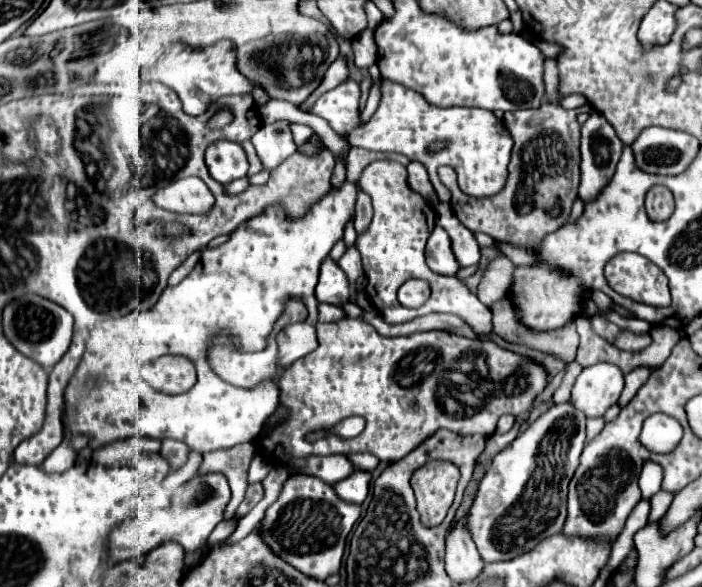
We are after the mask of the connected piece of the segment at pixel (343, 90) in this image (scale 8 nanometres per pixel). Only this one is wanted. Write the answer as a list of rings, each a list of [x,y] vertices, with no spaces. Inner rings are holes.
[[[344,81],[338,87],[326,91],[308,113],[322,115],[330,123],[330,127],[346,137],[352,131],[352,121],[358,121],[358,101],[360,101],[360,87],[354,81]]]

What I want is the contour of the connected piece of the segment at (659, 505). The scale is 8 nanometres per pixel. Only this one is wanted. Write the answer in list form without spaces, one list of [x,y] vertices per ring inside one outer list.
[[[658,491],[654,497],[652,497],[652,513],[650,513],[650,521],[658,521],[662,515],[664,515],[664,511],[670,507],[670,503],[672,503],[672,499],[674,499],[674,493],[666,493],[666,491]]]

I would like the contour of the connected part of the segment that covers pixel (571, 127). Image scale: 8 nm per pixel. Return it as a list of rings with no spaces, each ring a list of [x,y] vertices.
[[[544,103],[538,109],[524,109],[524,111],[510,111],[504,113],[504,125],[510,131],[512,139],[514,139],[514,147],[512,147],[512,159],[508,165],[508,179],[506,185],[502,187],[500,193],[490,195],[490,197],[470,197],[466,193],[460,191],[458,183],[456,183],[456,173],[452,167],[440,167],[438,175],[440,181],[450,189],[452,199],[452,211],[456,213],[456,217],[462,221],[464,227],[468,227],[470,231],[480,231],[490,235],[492,239],[498,241],[510,241],[514,245],[522,245],[526,249],[534,249],[536,243],[546,235],[556,231],[558,227],[562,227],[568,217],[570,217],[570,209],[574,199],[578,197],[578,179],[580,179],[580,123],[576,121],[578,113],[582,111],[590,111],[590,103],[578,107],[578,109],[564,109],[556,103]]]

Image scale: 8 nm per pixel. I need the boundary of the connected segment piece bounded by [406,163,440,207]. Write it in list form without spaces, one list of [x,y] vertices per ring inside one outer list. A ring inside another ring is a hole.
[[[410,163],[406,167],[406,171],[408,171],[408,185],[410,185],[410,189],[416,191],[418,195],[422,195],[426,203],[430,203],[432,207],[436,207],[440,201],[438,201],[438,195],[434,191],[434,187],[428,183],[426,169],[420,163]]]

